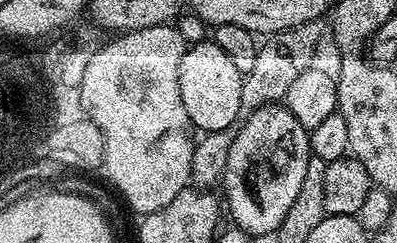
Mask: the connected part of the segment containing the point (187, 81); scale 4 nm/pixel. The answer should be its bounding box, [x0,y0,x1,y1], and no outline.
[180,41,244,133]

